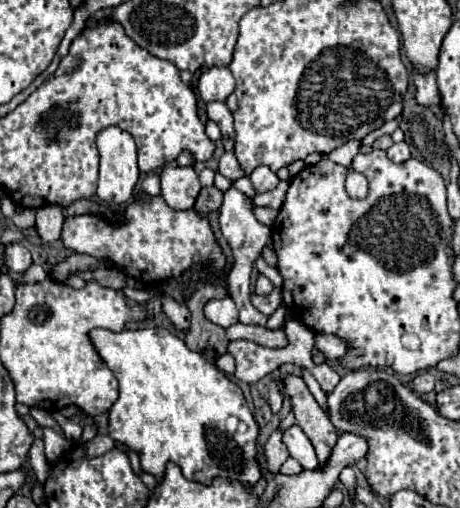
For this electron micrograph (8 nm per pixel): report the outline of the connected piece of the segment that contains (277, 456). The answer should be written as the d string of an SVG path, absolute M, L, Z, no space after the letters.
M276 430L266 442L266 460L268 460L268 470L272 474L278 474L280 466L288 458L288 450L286 450L286 444L282 442L282 434L284 430Z

